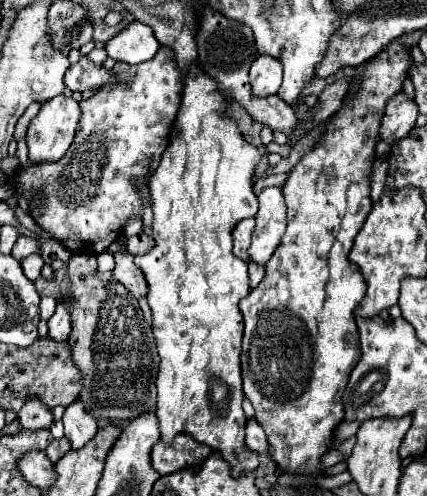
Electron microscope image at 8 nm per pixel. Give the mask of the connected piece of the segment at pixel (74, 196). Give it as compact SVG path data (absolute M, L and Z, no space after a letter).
M161 47L159 55L155 55L155 59L149 59L147 63L129 65L117 61L113 71L119 81L117 85L103 85L95 91L91 99L79 103L79 127L75 133L75 141L71 143L63 159L59 159L57 163L41 163L35 167L27 161L25 171L19 173L19 183L25 197L29 195L29 191L41 191L45 195L45 205L33 213L35 223L41 229L49 231L57 241L65 243L65 247L73 253L99 255L107 251L107 247L121 237L111 233L121 233L123 225L129 219L143 217L145 203L141 199L141 191L145 185L149 185L149 179L159 165L159 157L169 143L171 121L175 119L177 107L181 103L179 87L183 83L179 83L179 67L175 67L175 57L171 55L171 51L167 51L167 47Z

